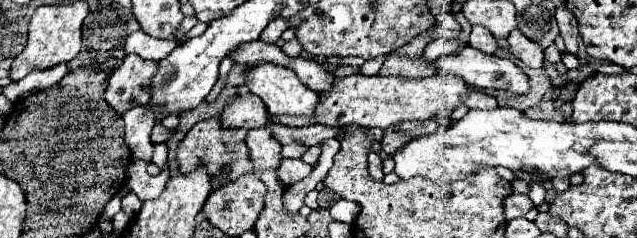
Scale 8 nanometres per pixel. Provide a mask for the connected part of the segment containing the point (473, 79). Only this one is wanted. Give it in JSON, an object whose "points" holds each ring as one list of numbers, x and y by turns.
{"points":[[468,44,458,54,438,58,436,72,456,74,468,84,484,90,508,90,514,94,528,92,528,78,512,60,484,54]]}

